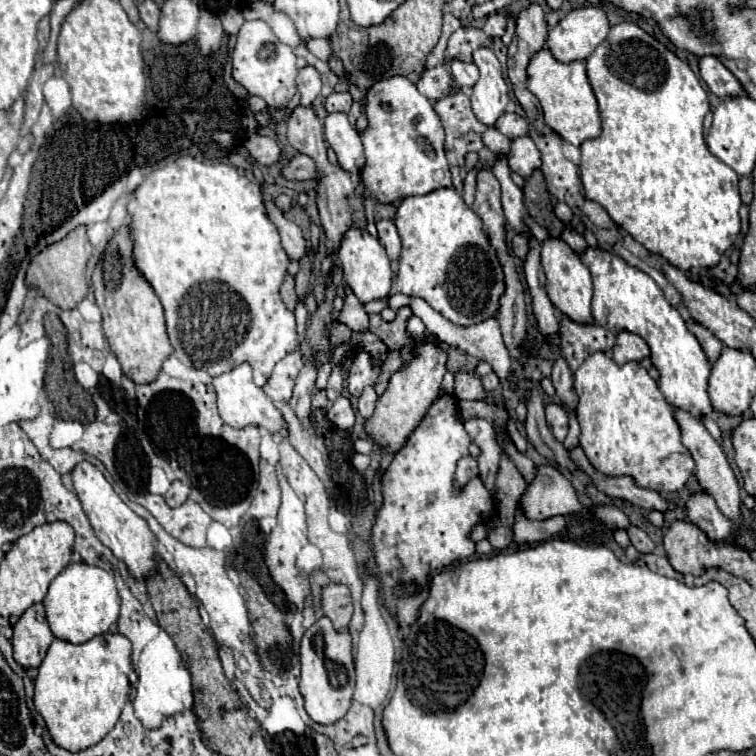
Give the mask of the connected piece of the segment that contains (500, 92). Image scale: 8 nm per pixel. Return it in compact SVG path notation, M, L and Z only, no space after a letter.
M489 48L475 50L473 62L481 72L481 78L473 86L471 94L473 112L479 116L479 120L483 120L483 124L495 126L495 120L505 112L505 106L509 102L509 88L503 80L501 64Z

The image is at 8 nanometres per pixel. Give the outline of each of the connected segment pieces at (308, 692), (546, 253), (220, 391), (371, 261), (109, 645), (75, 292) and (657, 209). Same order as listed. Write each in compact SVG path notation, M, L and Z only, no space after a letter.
M327 616L305 630L301 640L301 684L307 714L319 724L333 724L347 714L355 688L353 644L349 632L337 632Z
M547 238L541 244L541 264L547 276L547 294L555 308L559 308L571 320L579 320L579 324L589 324L591 320L591 274L581 258L563 242L561 238Z
M241 364L237 368L233 368L227 374L221 374L217 378L213 378L213 386L217 390L217 406L219 406L219 416L233 428L245 428L245 426L259 426L265 428L273 434L281 434L283 438L287 438L289 428L287 422L283 420L283 414L273 406L271 398L265 396L265 392L255 386L253 378L251 378L251 366L249 364Z
M351 228L347 236L343 238L343 244L337 252L337 260L341 262L345 282L353 290L353 294L359 298L361 304L367 304L371 300L383 300L389 296L391 284L393 284L393 272L387 260L387 254L383 252L383 246L377 238L369 236L365 230Z
M119 632L99 634L83 644L55 638L39 666L33 698L55 744L69 752L97 744L115 726L129 700L131 668L131 642Z
M77 226L63 240L49 244L45 250L41 250L31 260L31 264L27 268L25 282L27 282L27 286L39 288L43 292L43 296L47 300L51 300L55 306L59 306L63 310L75 308L83 300L83 288L87 288L85 268L87 268L87 260L89 260L91 252L93 252L93 248L85 234L85 226Z
M633 22L613 26L585 64L603 120L601 136L581 144L579 170L585 198L601 204L615 224L625 228L641 246L671 260L677 268L717 266L741 228L739 176L707 150L703 118L709 112L709 98L699 78L687 62L679 60L667 46Z

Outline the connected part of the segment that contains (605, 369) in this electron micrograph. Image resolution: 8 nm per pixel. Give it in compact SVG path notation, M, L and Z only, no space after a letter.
M595 352L575 372L575 392L579 396L579 444L599 472L633 476L637 484L657 492L679 492L685 486L695 470L693 456L681 444L671 404L639 362L619 366L605 352Z

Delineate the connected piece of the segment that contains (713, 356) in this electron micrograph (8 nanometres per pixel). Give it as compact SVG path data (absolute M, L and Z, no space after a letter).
M687 322L687 328L695 334L695 338L699 340L699 344L703 346L703 350L707 352L707 358L711 360L711 362L715 362L717 358L719 358L719 352L723 350L723 342L721 340L717 340L707 328L703 328L699 322Z

